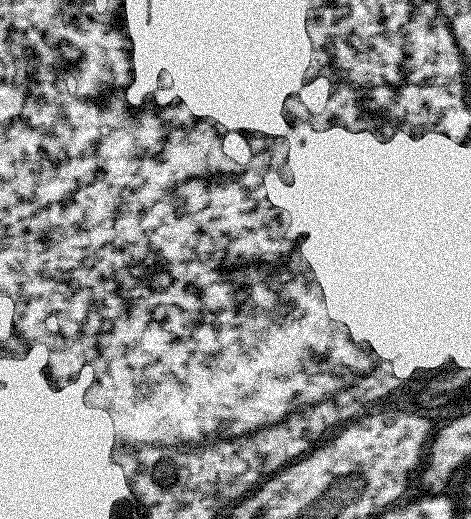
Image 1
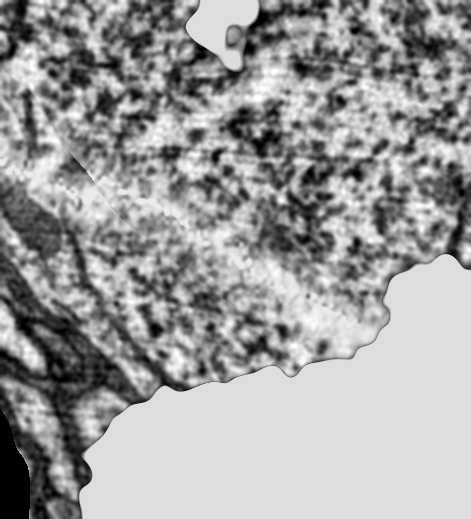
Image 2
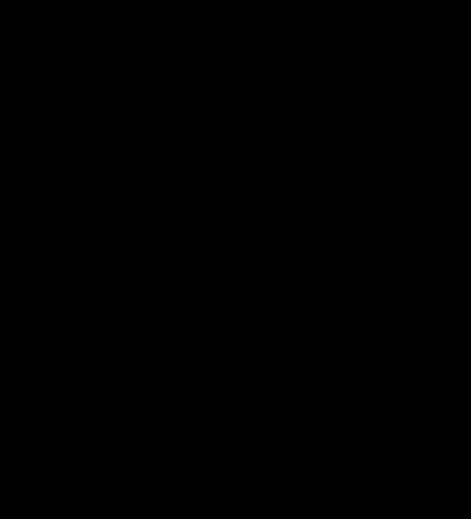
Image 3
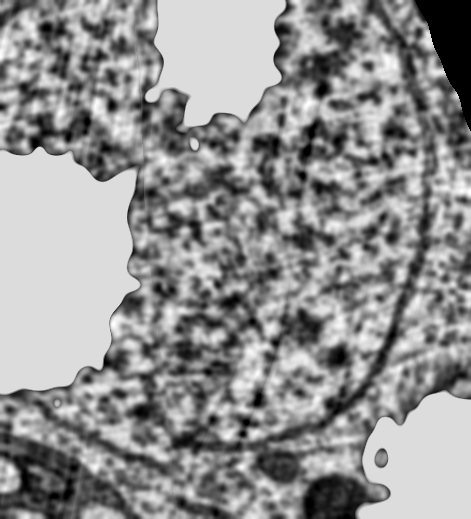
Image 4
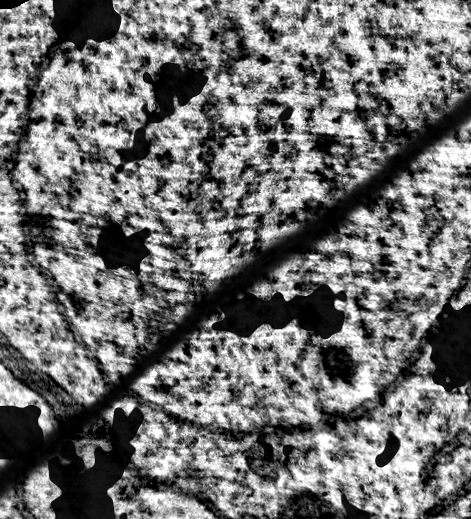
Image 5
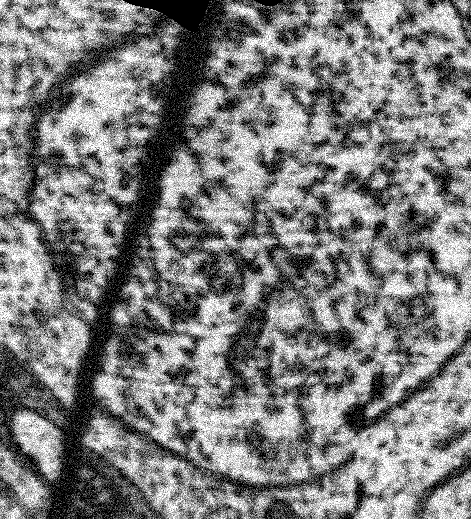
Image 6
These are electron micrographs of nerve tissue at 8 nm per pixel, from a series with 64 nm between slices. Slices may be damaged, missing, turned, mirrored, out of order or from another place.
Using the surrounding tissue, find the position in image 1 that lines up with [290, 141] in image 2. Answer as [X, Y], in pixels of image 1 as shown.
[145, 204]

